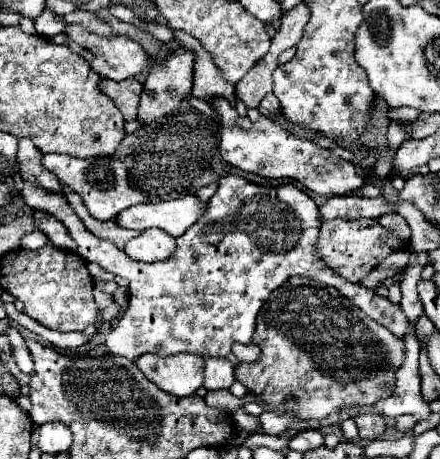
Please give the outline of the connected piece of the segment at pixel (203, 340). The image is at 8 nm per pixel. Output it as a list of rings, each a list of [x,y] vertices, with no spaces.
[[[227,174],[219,180],[219,188],[215,196],[209,200],[209,214],[201,218],[201,222],[193,224],[183,236],[177,238],[177,252],[173,258],[165,262],[155,264],[143,264],[137,260],[131,260],[125,252],[121,252],[113,242],[101,240],[93,236],[83,222],[77,218],[75,210],[71,206],[65,206],[61,198],[55,194],[41,194],[35,186],[29,186],[25,182],[21,196],[27,206],[33,210],[45,210],[53,216],[57,216],[73,236],[73,240],[79,244],[77,254],[81,254],[87,262],[99,264],[103,270],[113,272],[115,276],[123,276],[129,280],[129,306],[117,326],[107,334],[107,350],[117,356],[125,356],[129,360],[135,360],[137,356],[145,352],[169,356],[179,352],[189,352],[197,356],[227,356],[231,352],[231,346],[235,342],[249,344],[255,332],[255,318],[267,300],[267,296],[279,288],[285,280],[299,274],[311,280],[317,280],[321,284],[337,288],[345,298],[349,298],[357,308],[361,308],[369,318],[373,318],[377,324],[385,326],[395,336],[407,334],[407,318],[401,312],[401,308],[387,298],[381,298],[375,290],[351,284],[341,274],[337,274],[333,268],[329,268],[323,258],[317,252],[317,234],[321,228],[321,214],[319,206],[295,184],[281,184],[281,186],[261,186],[255,182],[249,182],[243,176]]]

